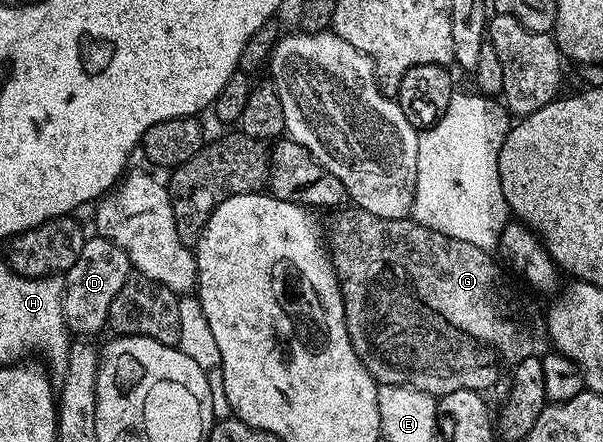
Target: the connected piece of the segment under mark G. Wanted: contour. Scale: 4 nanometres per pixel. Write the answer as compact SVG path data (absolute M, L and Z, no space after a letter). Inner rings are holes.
M347 207L339 212L334 214L336 217L332 219L331 225L329 221L325 240L341 287L345 323L349 331L349 339L353 343L353 351L359 356L361 363L365 363L368 371L375 376L379 385L404 385L410 389L425 391L436 399L449 395L453 391L466 389L484 391L494 383L503 370L514 370L516 365L520 365L522 361L530 357L542 358L543 354L552 348L551 336L547 334L547 319L544 310L538 309L517 286L507 282L508 274L504 266L498 260L495 262L488 250L473 247L473 243L461 243L461 239L453 239L449 235L441 235L429 227L418 225L413 219L402 221L381 219L377 215L369 215L369 211L354 207Z

